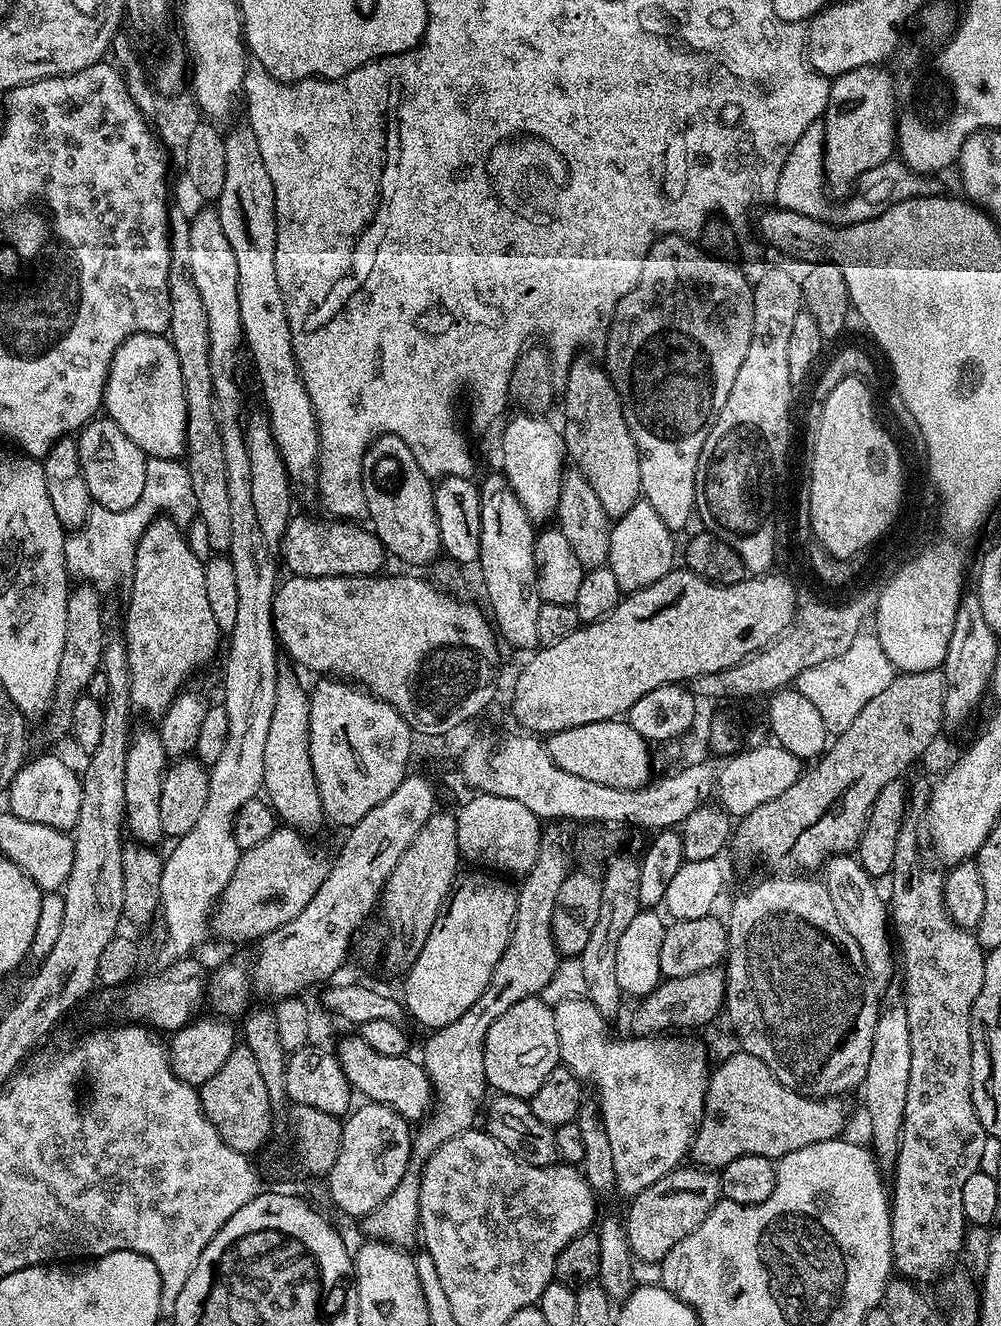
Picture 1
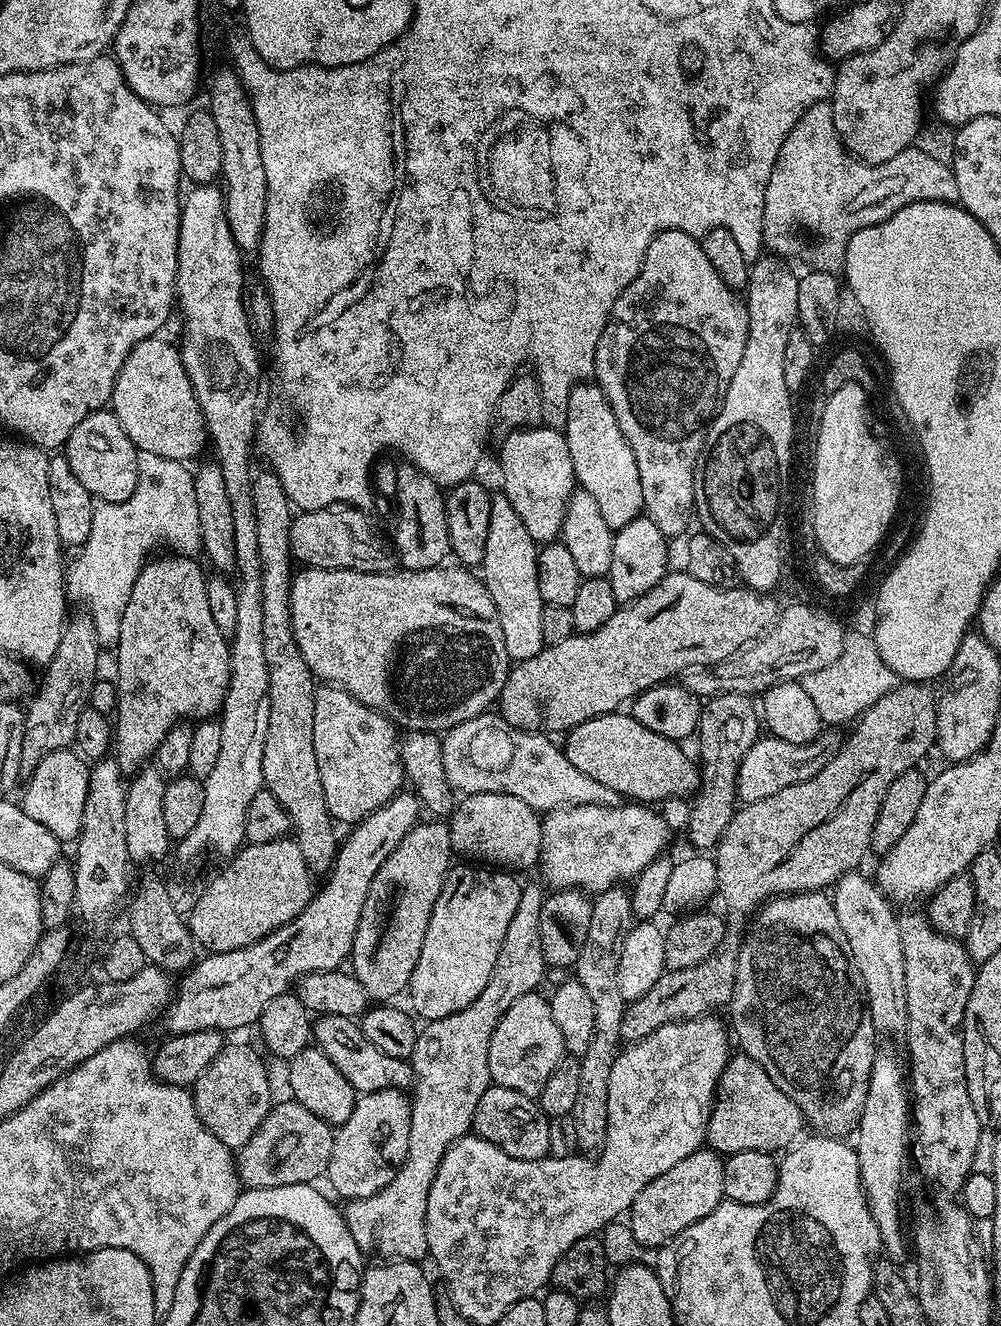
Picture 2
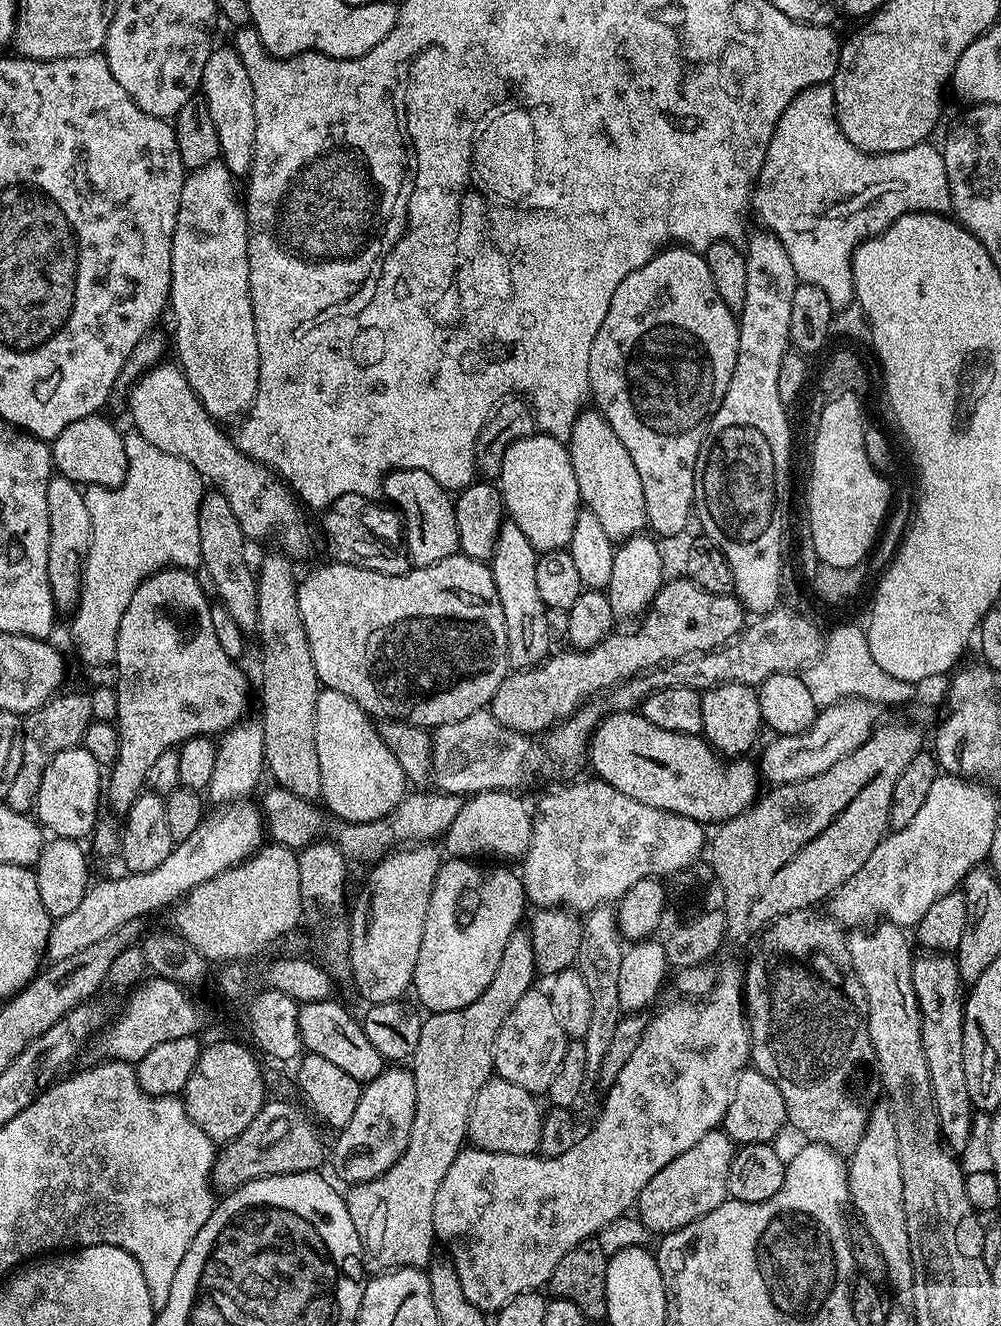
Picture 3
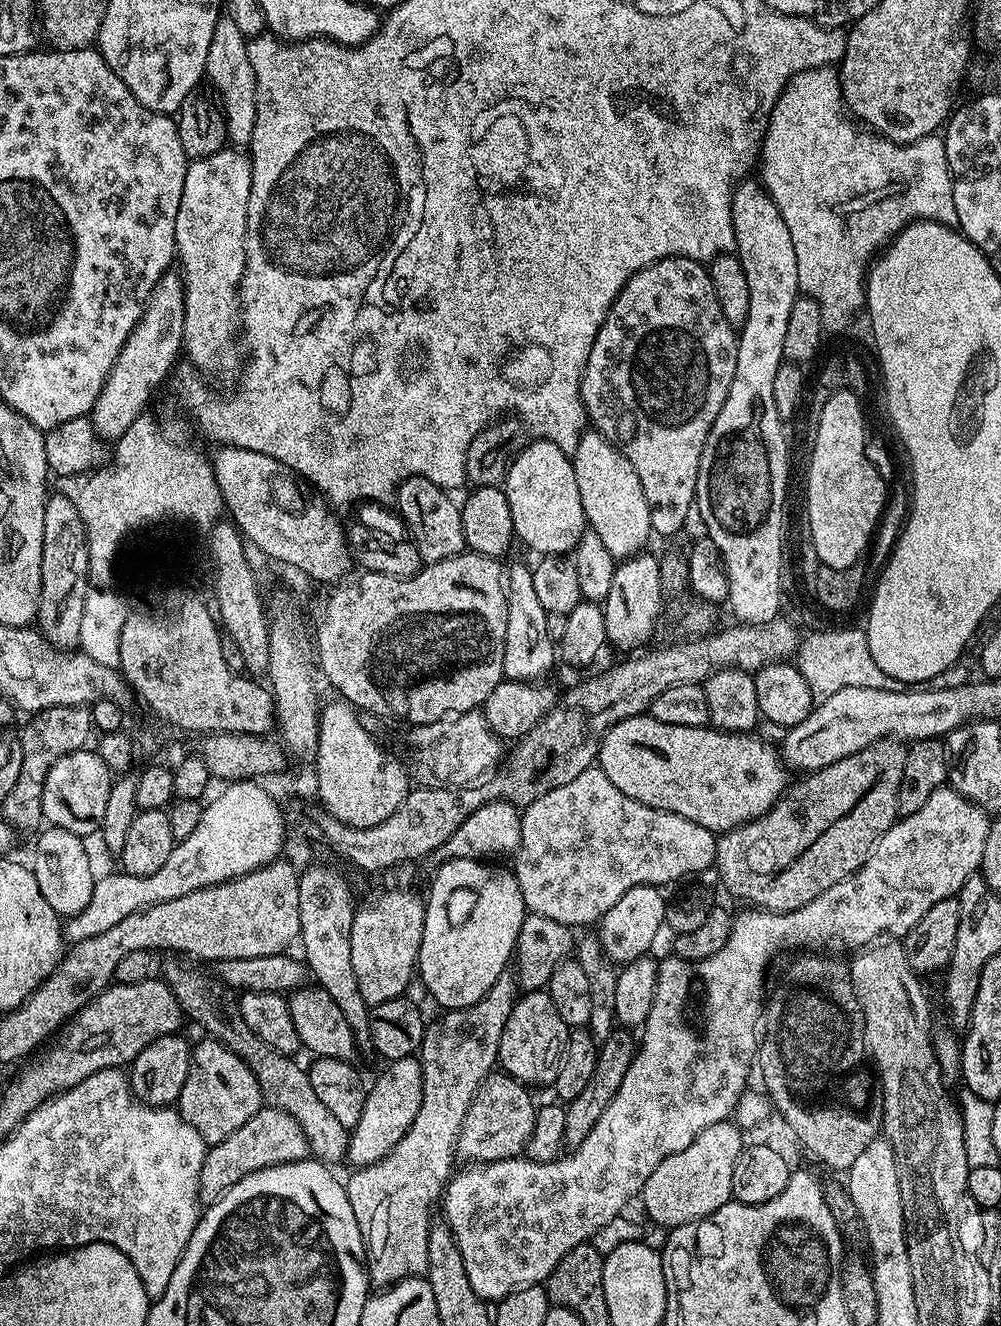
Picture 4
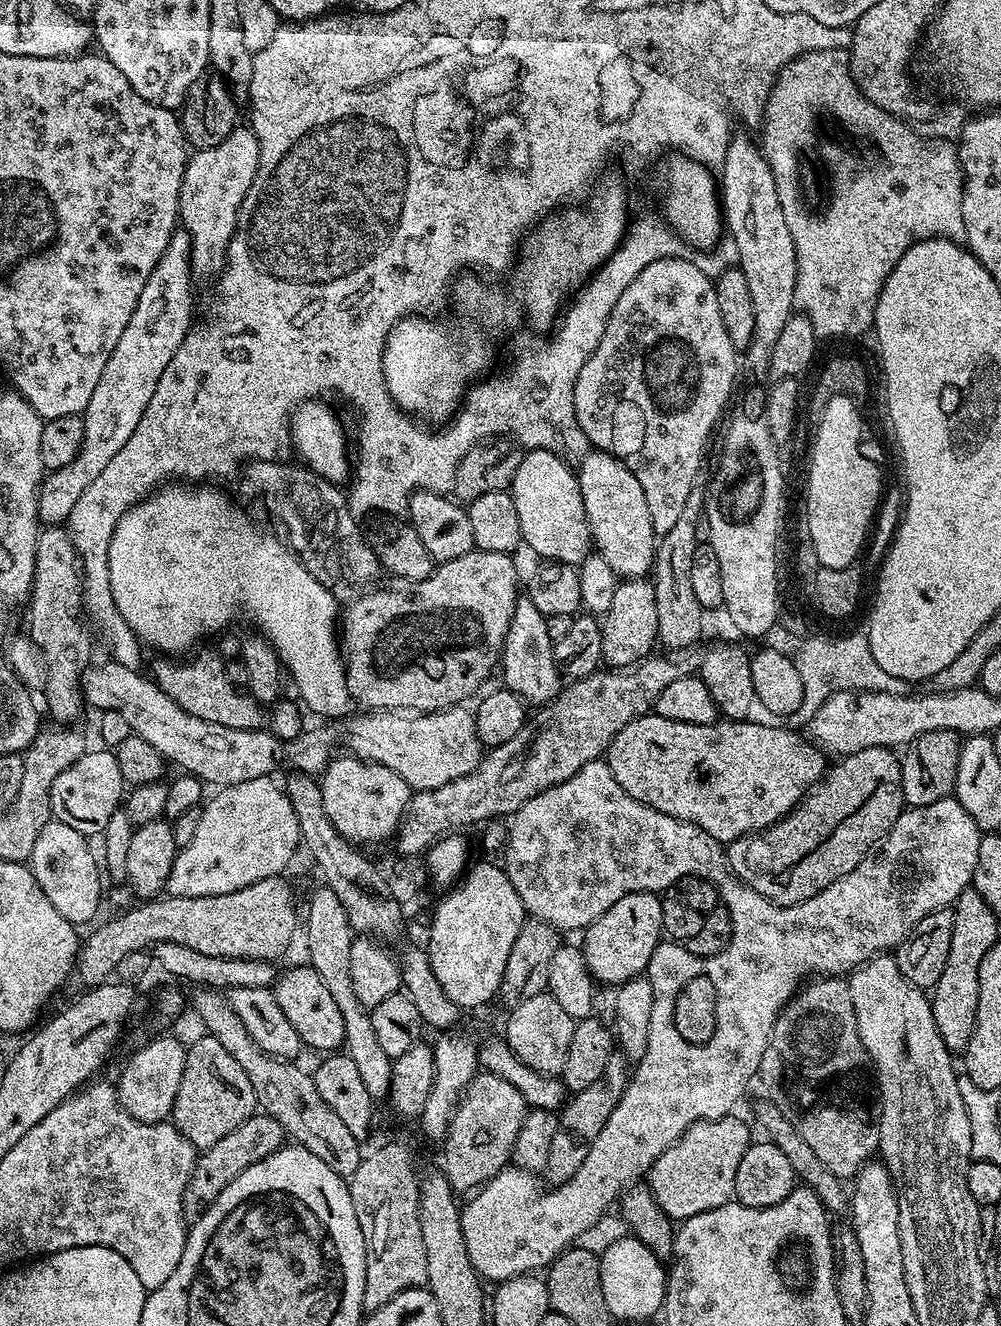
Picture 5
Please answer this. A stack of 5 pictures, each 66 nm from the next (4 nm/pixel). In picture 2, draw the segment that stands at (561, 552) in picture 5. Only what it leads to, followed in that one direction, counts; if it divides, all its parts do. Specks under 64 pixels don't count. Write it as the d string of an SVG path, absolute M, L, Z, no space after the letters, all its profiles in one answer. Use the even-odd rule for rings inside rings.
M529 426L507 433L500 448L500 476L504 479L502 495L514 506L522 526L530 530L530 538L537 542L552 542L561 535L563 518L566 516L567 502L577 487L574 462L570 462L570 446L566 446L563 431L547 426Z

